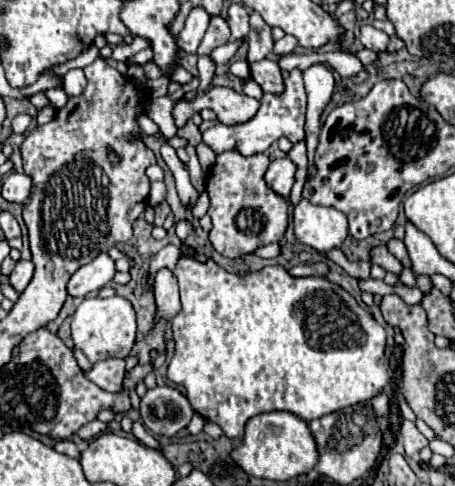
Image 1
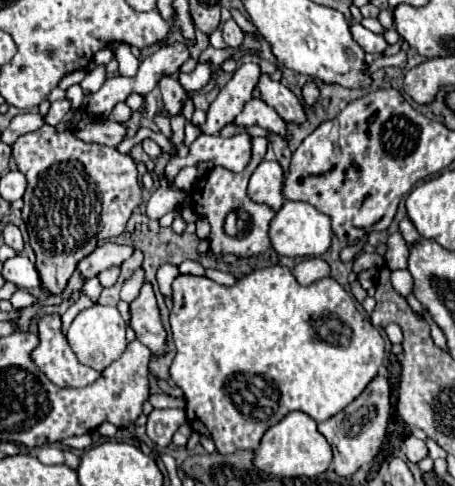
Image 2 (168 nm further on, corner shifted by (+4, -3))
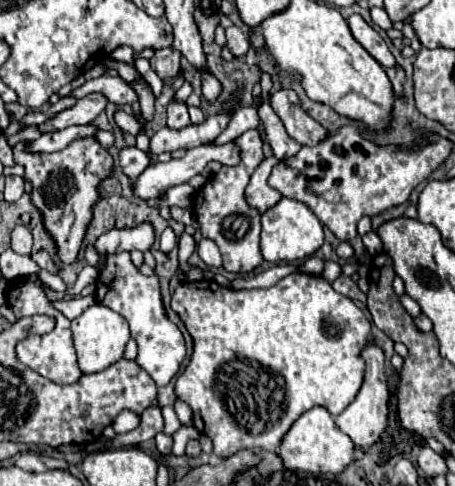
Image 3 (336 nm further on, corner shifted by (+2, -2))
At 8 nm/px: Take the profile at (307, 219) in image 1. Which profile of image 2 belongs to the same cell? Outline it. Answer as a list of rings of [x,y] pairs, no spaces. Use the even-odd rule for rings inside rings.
[[[284,202],[284,206],[276,212],[274,220],[270,222],[268,238],[276,254],[280,256],[322,256],[330,248],[332,240],[332,228],[330,218],[326,214],[320,214],[314,206],[306,202]]]

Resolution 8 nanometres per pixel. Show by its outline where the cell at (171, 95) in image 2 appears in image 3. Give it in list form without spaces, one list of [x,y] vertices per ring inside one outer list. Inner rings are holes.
[[[170,99],[170,103],[168,103],[168,127],[182,129],[186,125],[190,125],[190,115],[188,115],[186,103]]]

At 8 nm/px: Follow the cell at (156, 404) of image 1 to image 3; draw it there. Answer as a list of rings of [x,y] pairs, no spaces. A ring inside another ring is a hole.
[[[158,433],[154,439],[156,439],[156,447],[158,447],[158,451],[160,451],[162,455],[170,455],[170,453],[172,453],[172,437],[170,437],[170,435]]]

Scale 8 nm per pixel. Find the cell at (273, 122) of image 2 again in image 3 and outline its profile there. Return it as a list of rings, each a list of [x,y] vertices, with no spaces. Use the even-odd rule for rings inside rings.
[[[264,101],[260,107],[258,107],[258,115],[260,115],[260,121],[264,123],[264,129],[266,129],[266,137],[268,137],[268,143],[272,147],[272,153],[276,159],[288,159],[288,157],[294,157],[298,151],[300,151],[300,145],[298,141],[294,141],[282,121],[278,119],[278,115],[272,111],[270,103]]]

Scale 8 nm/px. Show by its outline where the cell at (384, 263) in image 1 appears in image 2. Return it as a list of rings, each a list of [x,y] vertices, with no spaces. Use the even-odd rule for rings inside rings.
[[[394,270],[390,275],[390,280],[392,286],[394,286],[394,290],[400,294],[400,296],[404,296],[404,298],[408,298],[413,291],[413,278],[408,274],[408,270]]]

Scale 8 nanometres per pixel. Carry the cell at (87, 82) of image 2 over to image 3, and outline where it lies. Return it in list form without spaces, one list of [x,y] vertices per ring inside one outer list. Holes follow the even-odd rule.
[[[102,75],[102,77],[96,77],[96,79],[90,79],[86,81],[84,85],[80,85],[78,89],[74,89],[70,93],[70,97],[74,99],[82,99],[86,97],[88,93],[104,93],[110,103],[114,103],[116,107],[124,107],[124,105],[130,105],[134,101],[138,101],[136,93],[126,85],[126,82],[123,81],[119,76],[112,77],[112,75]]]

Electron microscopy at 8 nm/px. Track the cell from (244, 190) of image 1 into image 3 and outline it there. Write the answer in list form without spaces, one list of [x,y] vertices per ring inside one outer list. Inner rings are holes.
[[[256,129],[242,133],[236,139],[236,143],[240,147],[240,157],[242,157],[240,165],[238,167],[222,167],[206,183],[202,187],[202,191],[196,195],[194,211],[196,211],[196,219],[200,223],[202,237],[216,241],[216,245],[220,247],[220,253],[224,259],[224,269],[230,273],[248,273],[262,263],[262,251],[260,251],[260,229],[262,229],[262,225],[260,225],[258,209],[254,209],[246,203],[244,189],[246,189],[254,169],[262,163],[264,155],[262,155],[262,137]],[[224,229],[232,229],[234,239],[228,239],[224,235]]]

